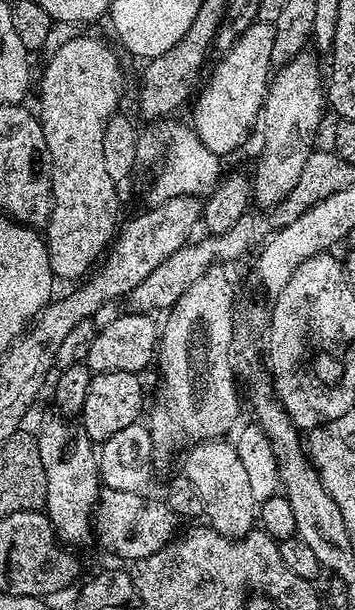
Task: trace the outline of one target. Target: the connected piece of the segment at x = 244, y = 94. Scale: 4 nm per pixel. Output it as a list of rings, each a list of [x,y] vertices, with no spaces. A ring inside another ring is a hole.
[[[254,21],[236,39],[231,49],[225,50],[218,61],[218,66],[210,73],[210,78],[205,78],[204,84],[197,90],[194,105],[194,121],[192,128],[196,135],[200,135],[200,143],[213,153],[225,155],[234,153],[250,137],[250,128],[259,124],[262,115],[262,104],[266,98],[266,86],[272,76],[272,43],[274,42],[274,27],[271,22]]]

